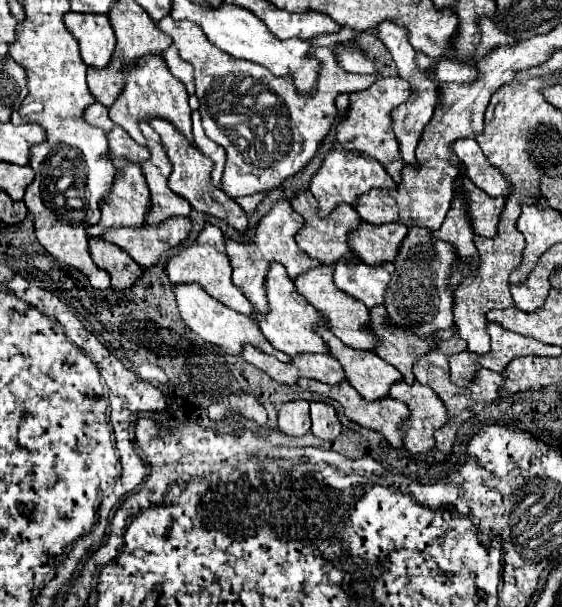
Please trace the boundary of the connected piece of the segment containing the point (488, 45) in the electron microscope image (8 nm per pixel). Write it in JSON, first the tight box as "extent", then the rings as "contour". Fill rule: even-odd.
{"extent":[473,16,517,60],"contour":[[[485,16],[479,18],[479,28],[481,28],[481,42],[477,44],[477,52],[475,52],[473,60],[485,58],[499,44],[515,44],[517,42],[513,36],[509,36],[509,34],[501,32],[499,28],[495,28],[491,18],[485,18]]]}

